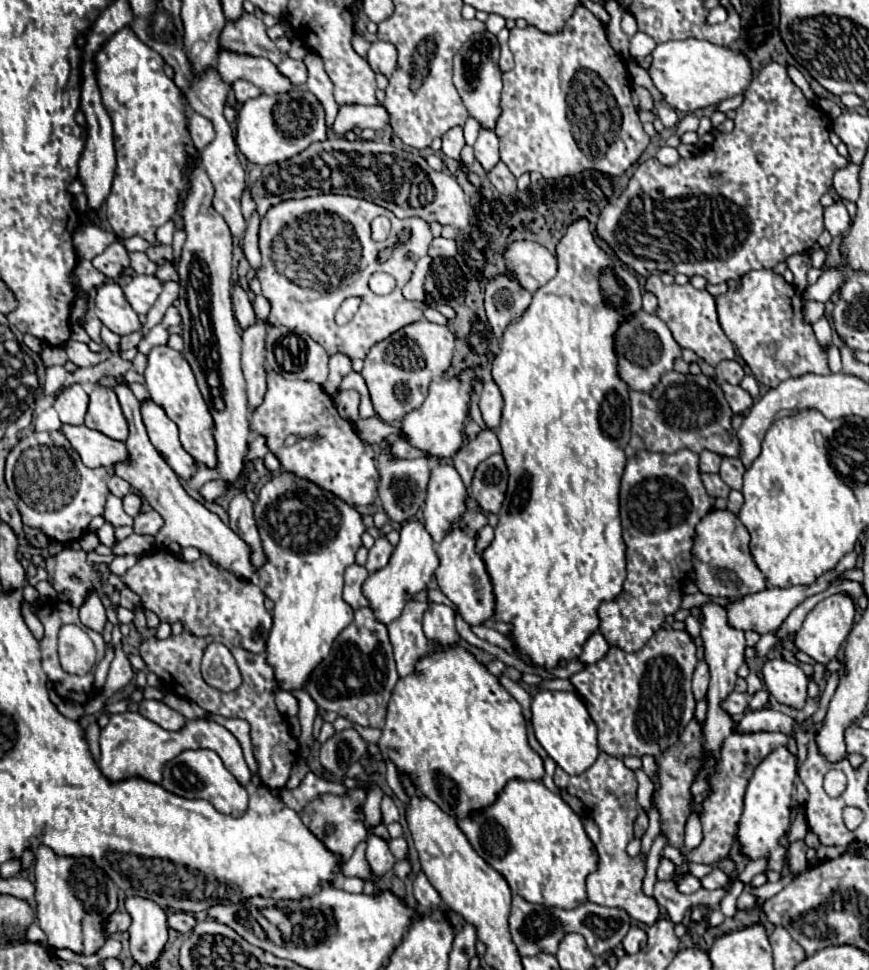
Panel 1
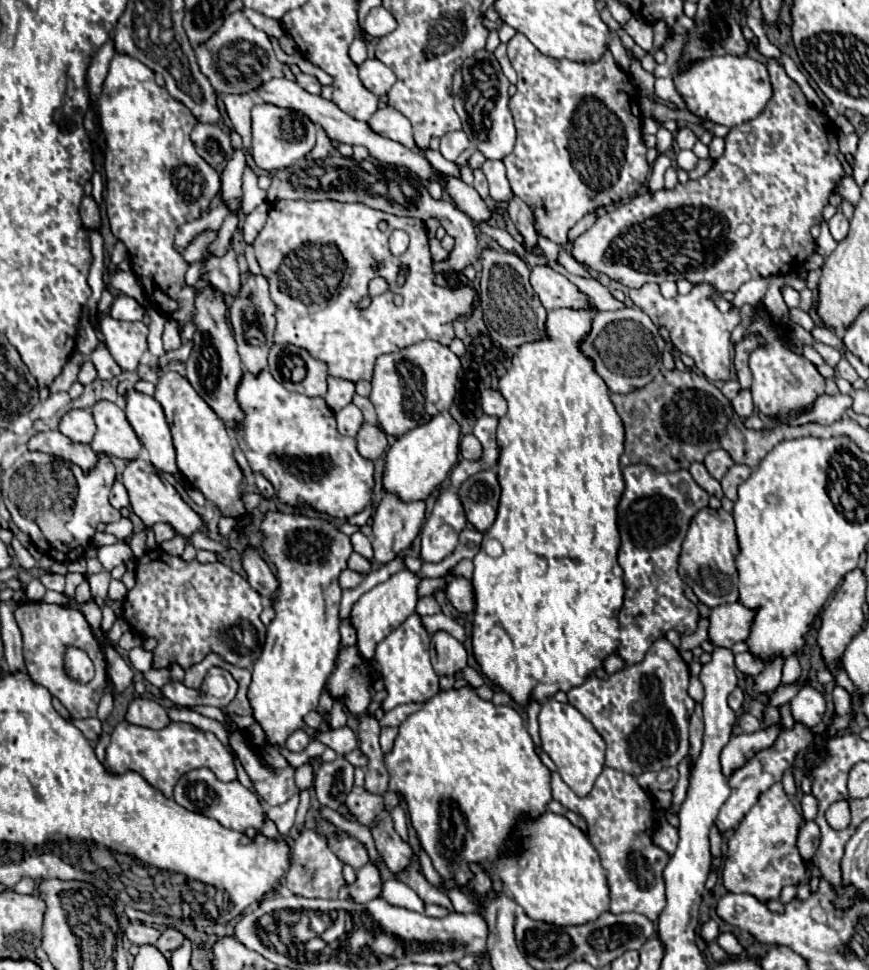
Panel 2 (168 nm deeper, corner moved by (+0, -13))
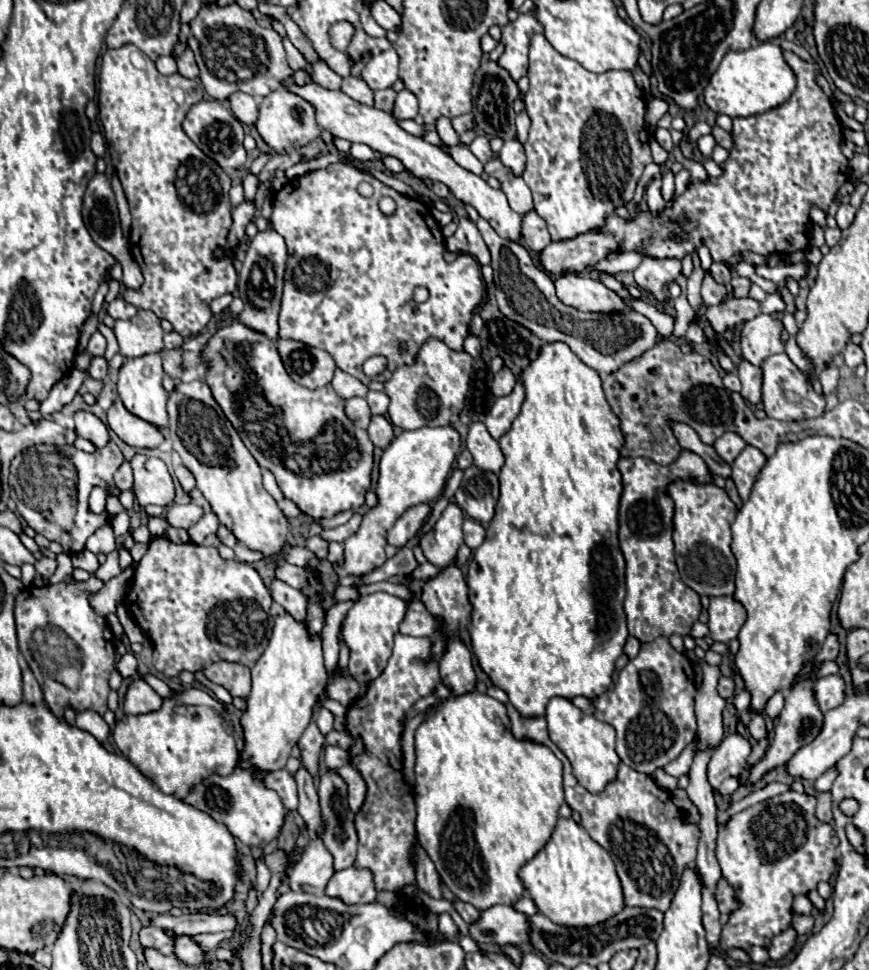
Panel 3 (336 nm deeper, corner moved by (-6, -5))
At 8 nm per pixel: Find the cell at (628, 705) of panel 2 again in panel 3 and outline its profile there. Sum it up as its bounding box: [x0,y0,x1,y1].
[590,637,696,775]

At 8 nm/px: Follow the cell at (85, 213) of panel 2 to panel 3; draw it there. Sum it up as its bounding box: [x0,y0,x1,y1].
[82,173,144,291]

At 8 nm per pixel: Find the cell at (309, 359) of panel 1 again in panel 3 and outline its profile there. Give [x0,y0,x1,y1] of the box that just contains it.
[276,339,336,389]

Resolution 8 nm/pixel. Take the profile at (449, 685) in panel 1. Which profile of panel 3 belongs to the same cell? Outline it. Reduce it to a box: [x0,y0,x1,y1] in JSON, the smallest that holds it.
[414,693,564,909]

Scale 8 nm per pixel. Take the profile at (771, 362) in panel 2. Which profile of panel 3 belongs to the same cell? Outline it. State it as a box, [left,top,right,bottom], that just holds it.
[762,353,826,421]

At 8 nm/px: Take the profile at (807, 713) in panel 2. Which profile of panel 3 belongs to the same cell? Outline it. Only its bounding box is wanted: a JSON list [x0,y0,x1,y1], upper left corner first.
[812,675,844,713]

